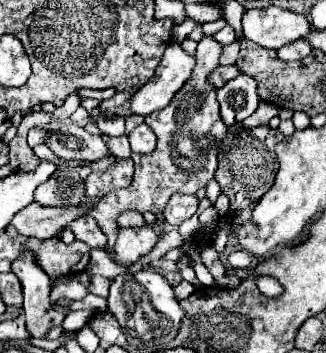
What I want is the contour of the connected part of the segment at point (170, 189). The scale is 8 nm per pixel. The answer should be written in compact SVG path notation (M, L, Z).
M204 35L198 42L196 51L196 69L186 85L172 97L170 105L162 111L156 111L146 117L146 125L156 133L158 145L150 155L132 155L136 165L132 185L126 189L118 189L108 193L106 197L98 199L90 209L90 217L96 219L98 227L108 237L108 253L112 253L120 227L116 225L120 213L124 211L138 211L146 213L152 211L160 215L174 193L192 195L198 189L206 189L208 181L214 179L218 169L218 149L220 141L228 127L220 117L220 105L216 101L216 87L208 81L208 73L218 67L218 59L222 53L222 45L213 37Z

